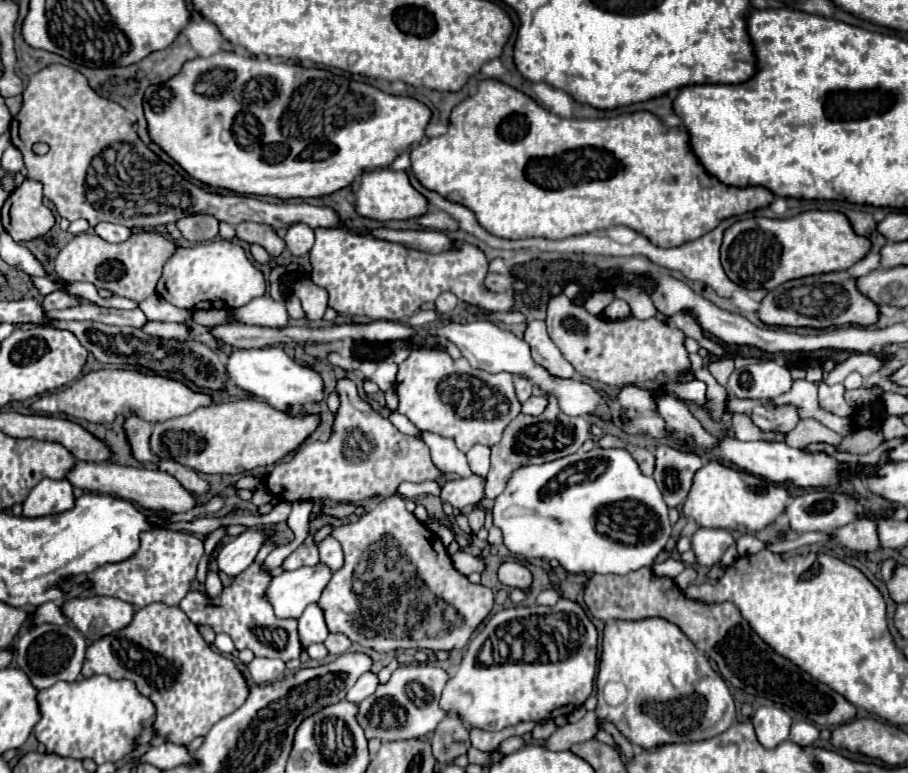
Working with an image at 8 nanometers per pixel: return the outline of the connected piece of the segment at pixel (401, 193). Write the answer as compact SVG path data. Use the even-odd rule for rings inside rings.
M366 170L360 176L358 188L354 190L354 208L360 216L370 218L370 220L408 220L408 218L416 218L422 216L428 206L426 206L426 198L422 198L422 194L418 194L406 172L396 172L396 170Z

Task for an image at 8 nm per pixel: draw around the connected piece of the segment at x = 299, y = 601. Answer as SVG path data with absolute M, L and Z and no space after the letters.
M322 564L274 576L266 588L266 598L276 618L298 618L308 604L318 602L330 578L332 572Z

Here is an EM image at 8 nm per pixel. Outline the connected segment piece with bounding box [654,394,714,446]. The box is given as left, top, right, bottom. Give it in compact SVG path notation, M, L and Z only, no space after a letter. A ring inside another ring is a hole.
M662 394L662 396L656 396L654 402L656 402L656 414L664 418L668 428L694 436L694 440L702 442L702 446L710 446L710 442L714 442L714 438L706 434L704 426L690 414L690 410L678 398L670 394Z

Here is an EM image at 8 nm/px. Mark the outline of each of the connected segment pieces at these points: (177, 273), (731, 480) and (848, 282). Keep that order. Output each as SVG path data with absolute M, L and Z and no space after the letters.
M208 242L192 248L178 248L166 262L162 278L156 286L158 294L170 304L186 310L200 308L238 308L266 292L262 272L250 262L244 248L238 244Z
M710 460L694 476L690 498L684 502L684 514L688 518L694 518L702 528L724 528L740 534L754 534L784 514L788 498L790 492L782 484L774 484L770 480Z
M830 272L788 280L770 290L758 308L758 316L768 326L792 326L792 328L828 328L842 324L872 326L878 320L878 308L866 296L858 294L854 278L848 272Z

